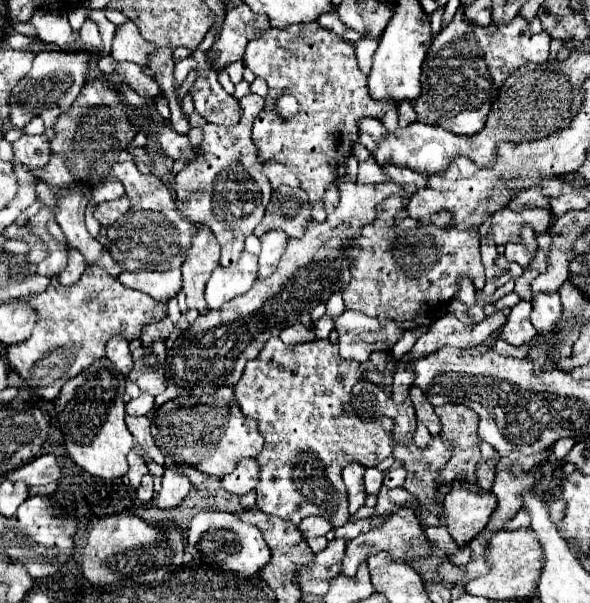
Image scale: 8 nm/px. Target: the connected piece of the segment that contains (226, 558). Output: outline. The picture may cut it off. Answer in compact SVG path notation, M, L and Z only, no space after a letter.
M199 512L197 516L193 516L187 528L187 552L193 558L211 562L213 566L219 566L227 572L237 572L243 576L253 576L261 572L271 558L271 552L263 540L263 534L255 526L241 522L231 512Z

